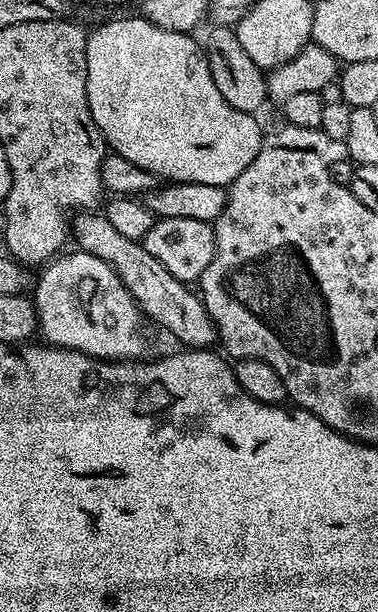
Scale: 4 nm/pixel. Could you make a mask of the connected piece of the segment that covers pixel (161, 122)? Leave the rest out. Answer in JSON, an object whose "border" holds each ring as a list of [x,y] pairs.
{"border":[[[141,16],[114,18],[89,31],[86,51],[88,108],[113,153],[124,156],[124,160],[132,160],[132,164],[152,172],[158,180],[224,187],[229,187],[236,176],[256,160],[264,137],[264,130],[258,127],[259,119],[232,108],[232,104],[220,96],[199,39],[197,42],[190,34],[165,30]]]}

